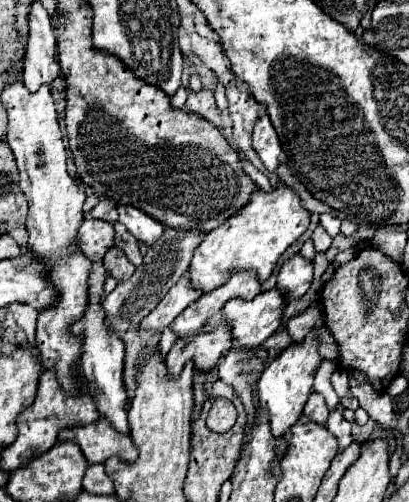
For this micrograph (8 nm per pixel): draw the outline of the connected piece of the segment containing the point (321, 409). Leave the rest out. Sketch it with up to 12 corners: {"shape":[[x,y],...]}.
{"shape":[[313,391],[303,415],[325,425],[329,409],[323,395]]}

